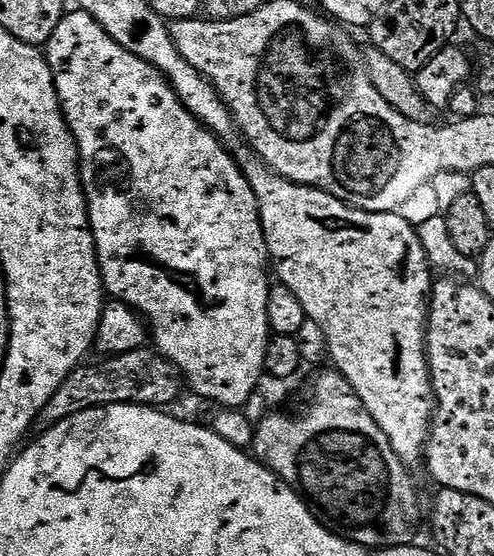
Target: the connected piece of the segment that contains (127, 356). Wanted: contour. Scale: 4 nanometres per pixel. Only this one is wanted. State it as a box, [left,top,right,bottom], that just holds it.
[42,347,182,427]

